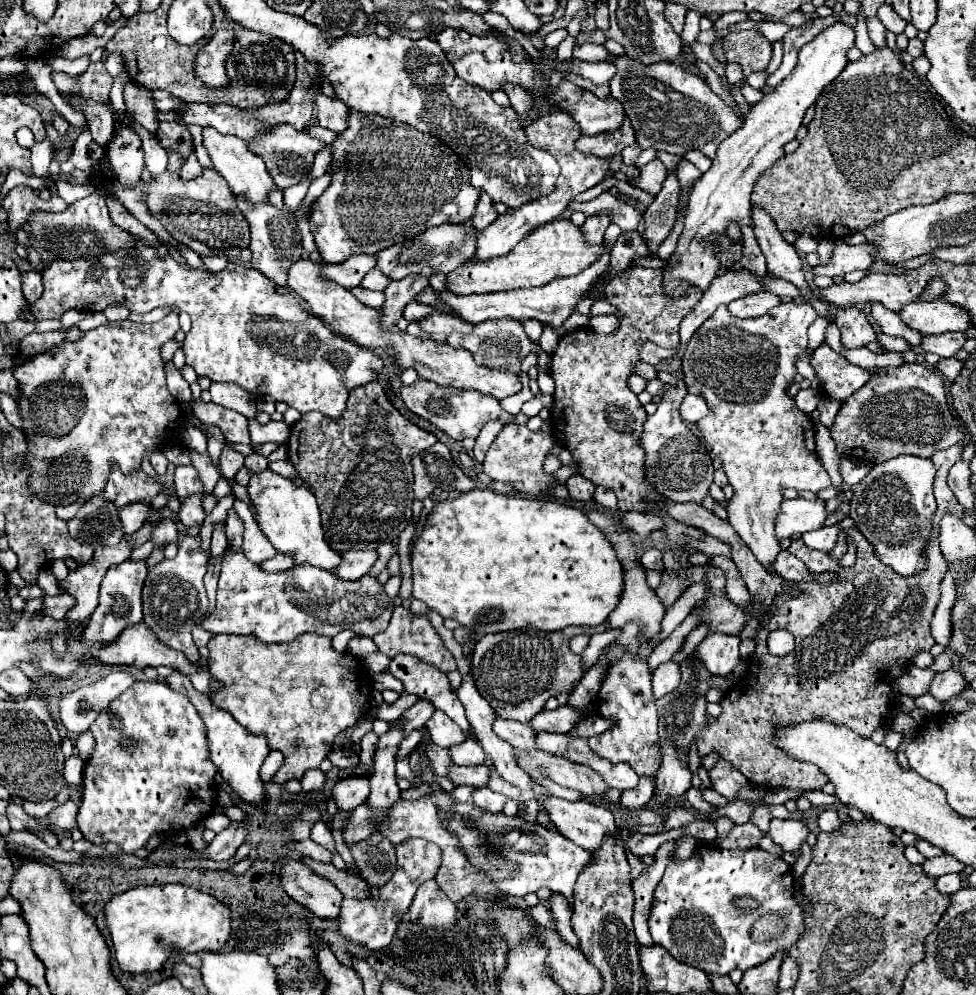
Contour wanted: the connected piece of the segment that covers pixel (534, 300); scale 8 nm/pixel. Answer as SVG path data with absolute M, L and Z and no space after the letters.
M611 224L605 232L605 250L603 254L585 270L581 270L577 276L565 276L561 280L553 280L545 284L545 288L529 288L529 290L513 290L513 292L495 292L495 294L481 294L481 296L449 296L449 292L439 292L441 300L449 304L455 314L467 322L483 322L483 320L495 320L495 318L515 318L515 320L529 320L535 318L547 326L561 326L577 308L577 302L585 298L597 284L609 284L613 278L617 278L617 272L609 270L609 254L617 240L617 234L621 234L621 228L617 224Z

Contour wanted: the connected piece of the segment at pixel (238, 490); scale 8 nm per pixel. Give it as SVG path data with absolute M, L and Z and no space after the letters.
M220 474L220 477L221 477L221 478L225 478L225 479L226 479L226 480L227 480L230 484L231 484L232 489L233 489L233 493L234 493L235 497L236 497L236 498L238 498L238 499L240 499L240 500L242 500L242 501L244 501L245 503L247 503L247 504L249 505L249 507L251 508L251 511L252 511L253 515L255 516L255 510L253 510L253 506L251 506L251 500L249 500L249 495L247 494L247 489L246 489L244 486L242 486L242 485L238 484L238 483L237 483L234 479L227 479L227 478L226 478L226 477L224 477L222 474Z

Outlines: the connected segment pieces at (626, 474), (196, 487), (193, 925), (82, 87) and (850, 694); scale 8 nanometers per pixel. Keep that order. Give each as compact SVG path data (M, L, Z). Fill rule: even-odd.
M629 268L627 272L629 280L615 280L605 288L607 300L621 310L621 328L615 334L595 334L590 328L575 329L561 336L559 348L551 356L551 378L555 380L551 430L557 442L579 462L579 474L583 478L615 492L619 510L635 510L663 518L661 532L665 532L671 544L731 558L731 546L727 542L663 512L661 502L665 502L665 496L645 480L645 450L639 446L647 414L627 386L631 368L639 362L637 344L641 340L653 340L661 348L677 348L679 324L689 314L689 308L697 304L701 292L689 292L685 300L665 300L661 296L661 268Z
M177 466L175 488L179 502L183 502L193 494L201 494L201 480L197 480L197 470L193 466Z
M163 884L163 886L137 886L123 894L117 894L105 904L105 922L115 946L115 962L123 972L143 974L163 968L163 964L173 954L197 954L197 952L219 952L231 936L231 914L225 904L221 904L211 894L193 890L183 884Z
M93 62L87 68L87 72L77 78L77 82L79 82L79 92L73 96L63 96L65 102L69 106L73 106L75 110L81 110L83 100L87 100L87 98L91 98L95 102L103 102L103 104L109 102L109 90L111 90L113 78L105 70L103 62Z
M845 530L857 544L857 560L851 568L839 566L839 560L829 558L827 552L811 550L803 544L803 540L795 540L789 546L789 552L803 560L811 572L835 572L841 576L841 584L831 584L829 588L821 588L819 584L797 584L803 594L779 594L771 606L771 614L767 622L761 626L761 632L755 638L755 654L749 664L749 672L737 682L739 688L731 688L721 704L721 716L709 718L707 726L695 734L695 744L699 756L709 752L719 752L721 758L729 760L737 770L755 784L767 784L771 788L789 788L789 790L821 790L827 782L817 768L805 762L789 760L779 748L771 746L771 734L777 726L795 724L801 720L817 720L827 718L837 724L845 724L853 728L859 736L869 738L871 732L887 722L887 716L897 706L899 692L895 688L895 680L909 668L911 658L919 650L929 650L935 640L929 632L929 624L939 602L939 584L945 576L947 562L939 550L939 538L935 536L925 548L925 558L929 568L921 572L921 576L903 578L897 576L891 568L885 568L877 556L873 556L873 546L861 536L859 530ZM773 630L789 630L795 636L795 650L787 656L769 654L765 640Z

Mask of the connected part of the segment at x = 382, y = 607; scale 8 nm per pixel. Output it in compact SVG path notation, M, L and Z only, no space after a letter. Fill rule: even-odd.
M227 548L221 562L217 606L209 614L209 618L201 622L201 626L211 634L251 634L263 642L291 642L305 632L333 638L347 628L359 636L375 636L387 628L391 612L393 602L387 594L383 594L383 586L373 576L363 576L357 582L345 582L337 580L337 576L333 576L331 572L311 564L293 566L291 570L283 572L265 572L259 564L247 560L241 548Z

